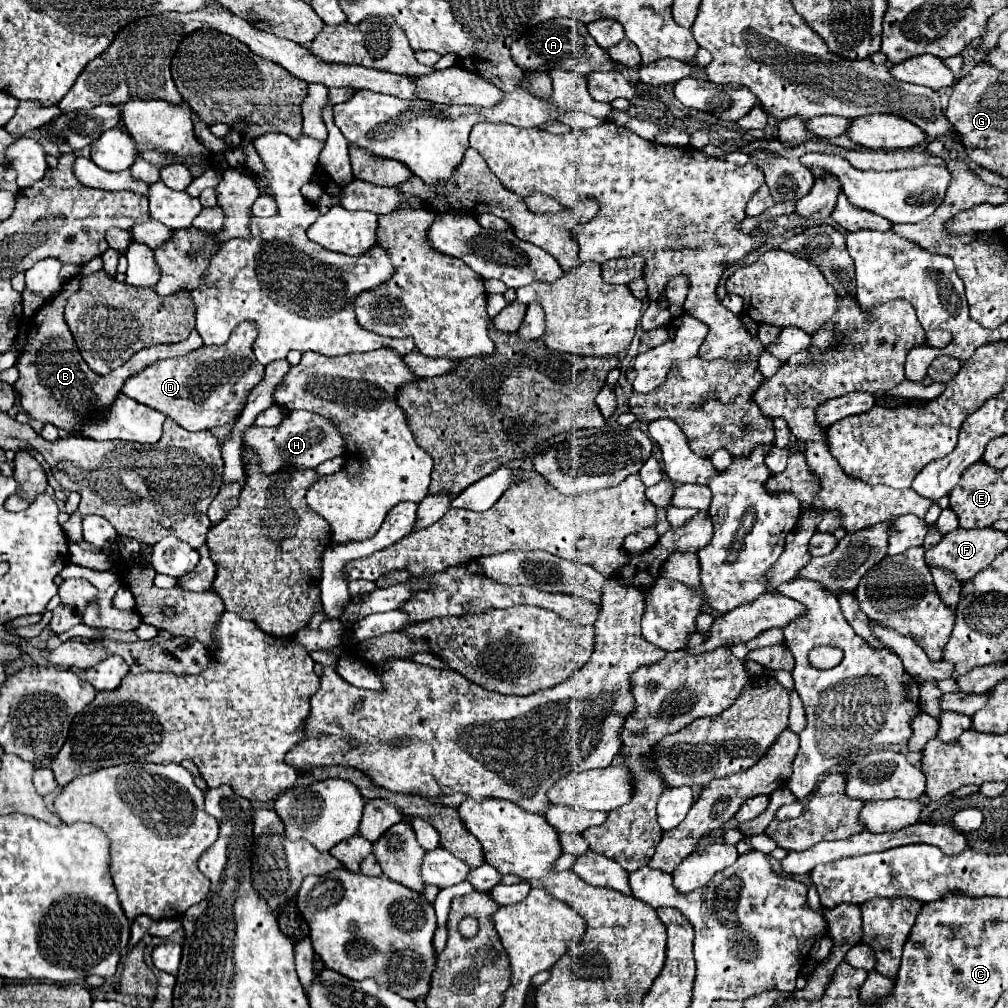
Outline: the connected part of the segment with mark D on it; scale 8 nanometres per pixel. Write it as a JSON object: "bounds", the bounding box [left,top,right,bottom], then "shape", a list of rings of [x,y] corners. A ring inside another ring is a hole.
{"bounds":[122,322,264,432],"shape":[[[242,322],[238,324],[236,332],[230,334],[226,344],[202,346],[194,350],[194,354],[154,362],[144,372],[128,378],[128,382],[122,386],[122,392],[136,402],[164,412],[168,418],[174,418],[182,428],[190,432],[212,430],[214,426],[230,424],[240,416],[250,390],[264,376],[264,366],[256,362],[252,350],[256,338],[258,326],[254,322]],[[192,394],[202,396],[198,398]]]}

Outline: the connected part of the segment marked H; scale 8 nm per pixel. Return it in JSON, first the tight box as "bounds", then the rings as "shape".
{"bounds":[244,410,346,474],"shape":[[[296,410],[290,412],[280,426],[274,428],[256,428],[250,426],[244,432],[244,444],[250,448],[256,448],[262,470],[266,474],[272,474],[280,470],[282,466],[298,466],[298,468],[316,468],[324,460],[342,456],[346,452],[346,440],[344,434],[338,430],[334,420],[324,418],[316,412],[304,412]]]}

